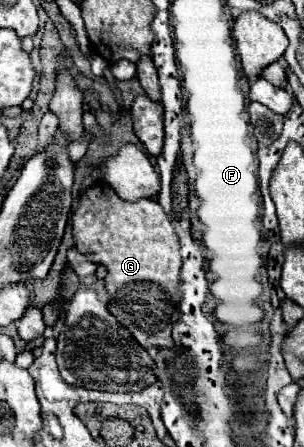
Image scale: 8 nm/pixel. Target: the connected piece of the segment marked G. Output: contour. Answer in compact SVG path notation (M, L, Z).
M96 182L92 188L88 188L78 202L78 210L72 216L72 232L76 240L76 248L80 252L90 252L92 260L98 264L104 264L108 268L108 276L104 278L106 290L110 294L110 312L116 316L116 320L130 330L130 334L142 344L142 346L172 346L170 330L174 320L178 320L178 268L180 268L180 256L178 256L178 238L174 236L174 228L168 220L168 216L162 212L162 206L154 200L138 200L138 202L126 202L118 198L118 194L108 188L104 182Z

